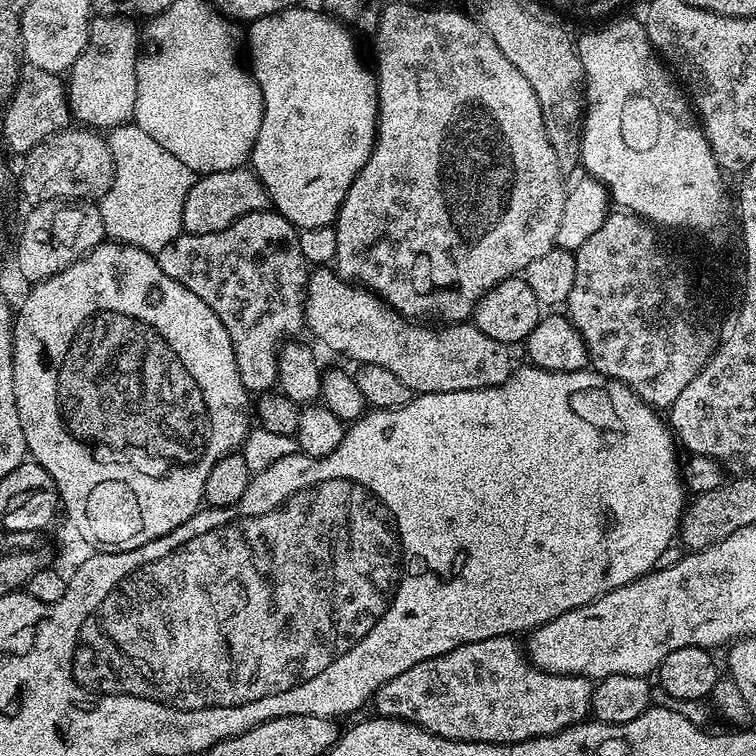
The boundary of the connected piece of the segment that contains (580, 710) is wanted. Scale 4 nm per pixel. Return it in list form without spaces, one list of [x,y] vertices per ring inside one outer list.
[[[511,635],[470,642],[426,662],[418,662],[418,666],[410,666],[410,670],[402,670],[398,678],[390,678],[390,682],[376,692],[375,715],[409,720],[411,724],[417,724],[430,734],[442,738],[487,744],[513,744],[530,738],[542,738],[558,734],[575,724],[585,723],[592,711],[593,681],[586,676],[550,674],[535,668],[521,641],[519,644],[516,640],[519,639]]]

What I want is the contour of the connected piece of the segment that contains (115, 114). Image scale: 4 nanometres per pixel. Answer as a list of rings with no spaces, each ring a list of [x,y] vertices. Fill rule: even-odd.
[[[97,15],[88,27],[86,50],[78,54],[78,62],[67,73],[71,119],[89,129],[111,130],[133,119],[138,94],[136,58],[142,51],[142,36],[131,22],[127,15]]]

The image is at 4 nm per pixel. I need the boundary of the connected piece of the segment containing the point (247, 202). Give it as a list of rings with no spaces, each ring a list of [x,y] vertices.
[[[251,167],[235,168],[225,172],[210,172],[193,182],[182,207],[181,226],[187,235],[214,234],[226,230],[238,218],[251,212],[263,212],[269,207],[268,192]]]

